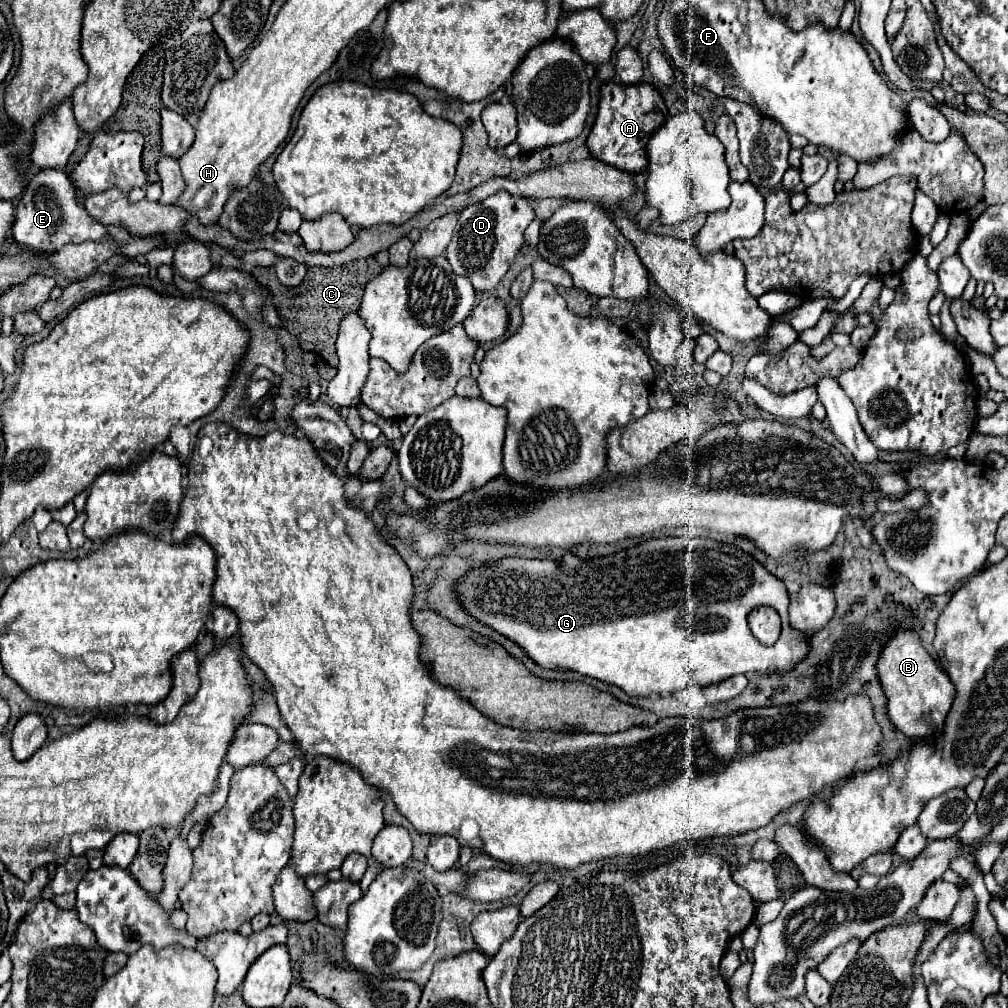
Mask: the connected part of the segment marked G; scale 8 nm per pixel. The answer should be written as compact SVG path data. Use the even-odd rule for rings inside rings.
M658 538L658 540L646 540L642 544L630 546L626 550L614 552L610 556L598 556L598 558L588 558L582 560L578 558L574 552L566 552L560 560L554 558L516 558L516 556L506 556L498 562L492 564L480 564L474 566L470 572L466 572L466 576L456 578L454 582L454 590L456 590L456 598L460 602L460 606L474 616L480 624L486 624L488 628L494 628L498 634L506 636L508 640L512 640L514 644L522 646L524 652L528 654L528 658L532 658L538 666L542 668L564 668L564 670L572 670L572 672L580 672L584 676L592 676L596 680L614 684L618 688L622 688L628 696L648 696L652 692L656 694L674 694L690 684L696 686L710 686L710 684L718 684L734 674L748 674L748 672L768 672L768 670L778 670L778 672L788 672L794 668L796 662L804 660L806 652L808 652L808 642L802 636L802 632L794 630L788 622L788 592L784 588L784 584L772 576L758 560L754 560L750 554L742 552L740 548L732 546L732 544L724 544L718 540L710 540L710 538ZM756 606L770 606L774 608L780 618L782 618L782 632L776 644L772 646L764 646L760 644L746 622L746 616L752 608Z

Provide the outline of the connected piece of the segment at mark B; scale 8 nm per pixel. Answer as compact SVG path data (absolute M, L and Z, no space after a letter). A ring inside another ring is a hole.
M894 626L876 666L882 692L888 702L888 718L892 724L912 740L934 738L942 732L946 712L954 700L954 684L936 660L926 652L918 634L906 626ZM922 692L922 694L920 694Z

